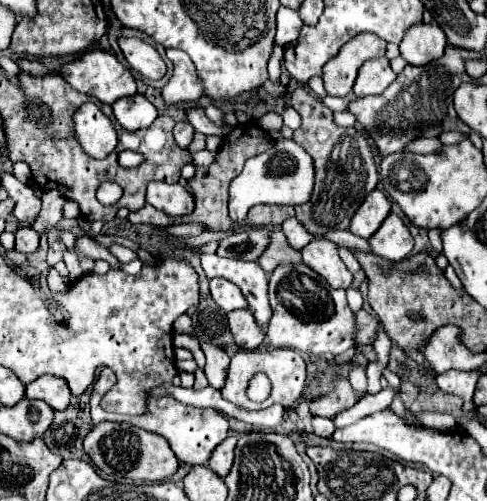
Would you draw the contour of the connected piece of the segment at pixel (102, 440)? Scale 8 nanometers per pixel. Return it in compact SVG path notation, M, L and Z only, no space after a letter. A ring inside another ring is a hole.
M101 422L85 436L85 454L103 472L103 478L111 482L161 482L177 472L179 460L171 454L169 442L127 422Z

